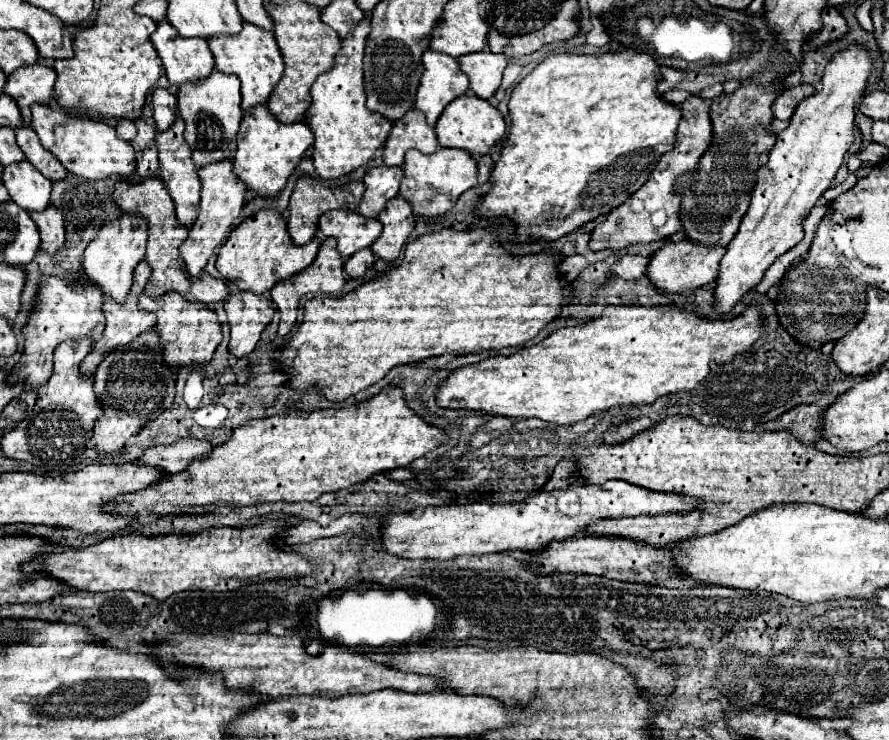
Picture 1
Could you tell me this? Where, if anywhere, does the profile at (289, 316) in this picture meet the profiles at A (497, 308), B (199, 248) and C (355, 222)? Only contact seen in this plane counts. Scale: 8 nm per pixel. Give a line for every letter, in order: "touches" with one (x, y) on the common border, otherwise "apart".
A: touches (325, 294)
B: apart
C: touches (336, 245)

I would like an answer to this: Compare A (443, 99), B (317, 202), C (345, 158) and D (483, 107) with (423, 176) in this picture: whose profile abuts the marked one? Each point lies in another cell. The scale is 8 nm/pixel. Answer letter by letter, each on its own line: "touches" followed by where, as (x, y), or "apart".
A: apart
B: apart
C: apart
D: touches (460, 150)

